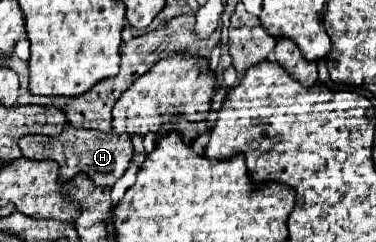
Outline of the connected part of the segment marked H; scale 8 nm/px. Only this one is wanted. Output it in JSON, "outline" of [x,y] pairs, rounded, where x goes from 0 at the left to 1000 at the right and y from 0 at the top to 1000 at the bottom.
{"outline":[[[178,521],[146,570],[109,562],[109,554],[61,562],[51,579],[51,612],[66,653],[146,661],[162,694],[162,744],[189,744],[199,719],[226,711],[258,769],[301,769],[332,719],[354,645],[348,562],[285,554],[269,537],[226,537],[226,529],[194,529],[194,521]]]}

